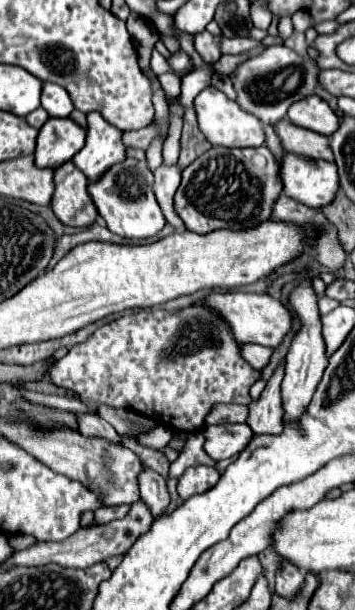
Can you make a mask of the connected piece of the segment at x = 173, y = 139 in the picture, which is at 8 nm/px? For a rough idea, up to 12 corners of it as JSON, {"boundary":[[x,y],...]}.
{"boundary":[[167,98],[171,112],[169,136],[163,144],[163,164],[179,158],[181,116],[177,100]]}

